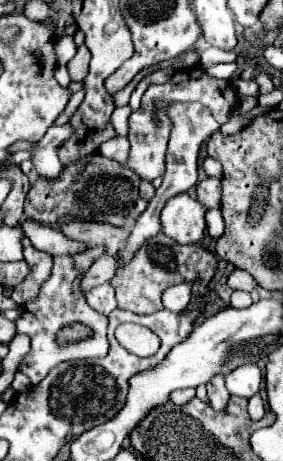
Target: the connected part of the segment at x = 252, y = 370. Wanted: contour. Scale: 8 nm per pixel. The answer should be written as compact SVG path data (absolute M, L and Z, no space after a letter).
M244 364L226 376L226 388L232 396L252 398L260 390L260 368L256 364Z

